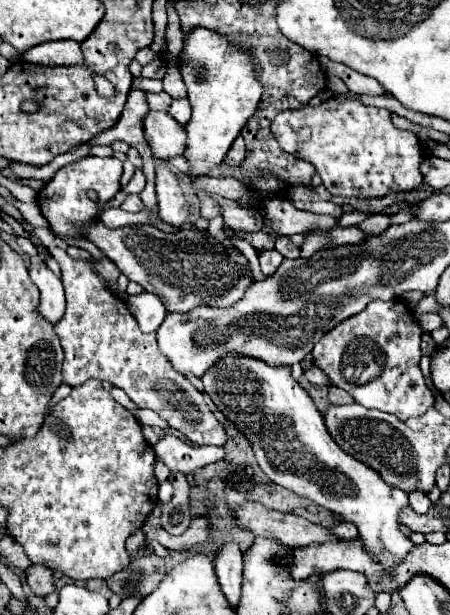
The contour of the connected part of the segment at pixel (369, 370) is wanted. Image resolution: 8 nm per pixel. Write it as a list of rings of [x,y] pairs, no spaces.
[[[372,300],[360,314],[350,316],[348,320],[332,328],[328,334],[324,334],[324,338],[318,344],[314,344],[314,350],[312,350],[314,364],[328,374],[334,386],[344,388],[358,404],[394,414],[400,420],[418,416],[420,412],[424,412],[424,408],[430,408],[434,404],[432,392],[424,384],[424,378],[418,366],[422,328],[414,318],[406,318],[406,316],[408,312],[404,306],[400,306],[398,300]]]

